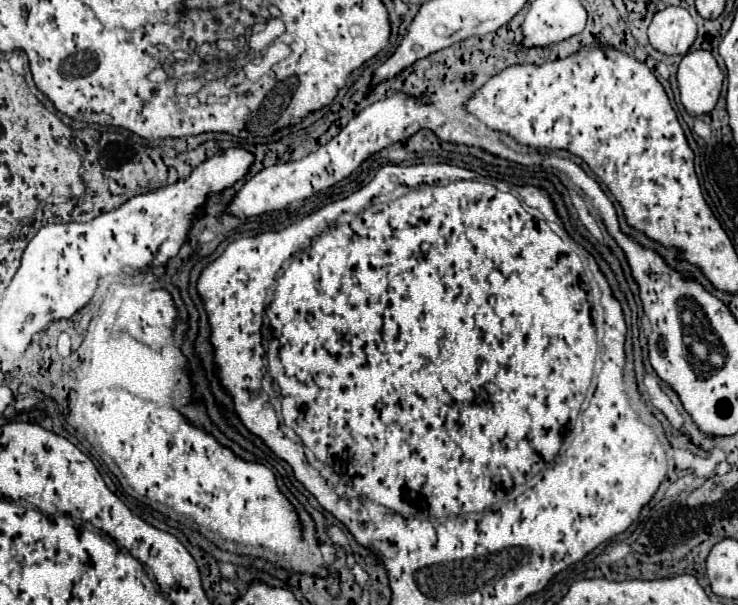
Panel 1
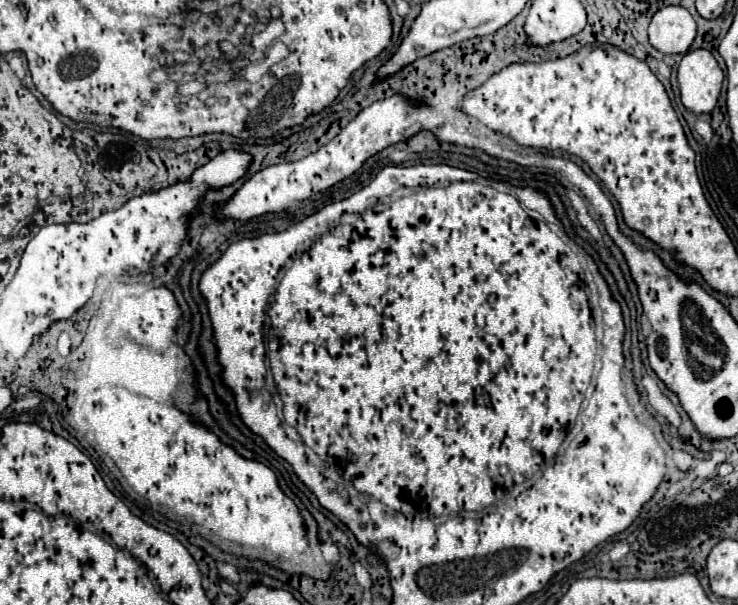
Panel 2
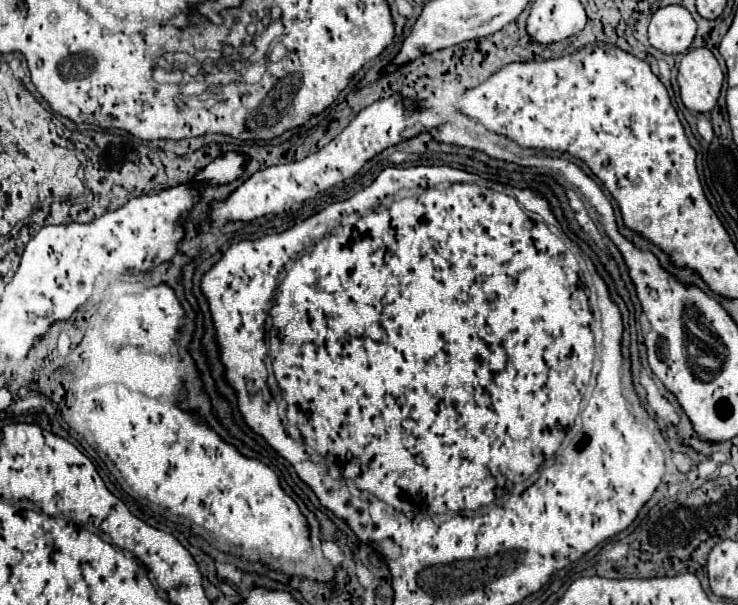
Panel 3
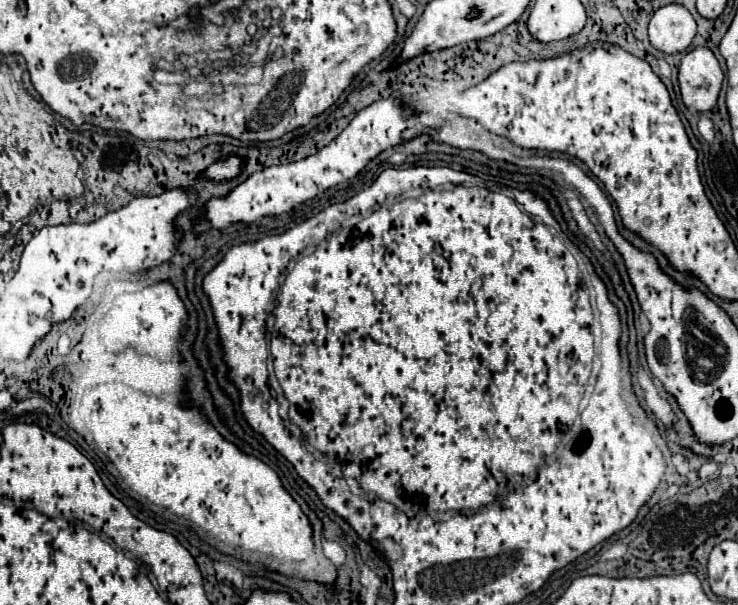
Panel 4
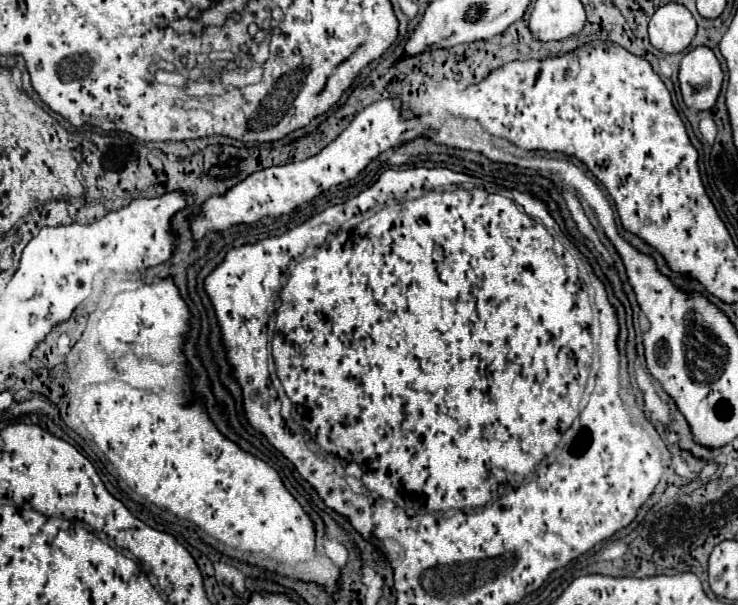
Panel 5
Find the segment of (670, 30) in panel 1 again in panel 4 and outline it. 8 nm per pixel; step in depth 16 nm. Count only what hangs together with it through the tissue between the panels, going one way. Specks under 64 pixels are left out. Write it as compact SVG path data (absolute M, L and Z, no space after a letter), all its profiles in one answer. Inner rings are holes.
M668 4L654 12L650 26L650 44L666 54L684 52L696 36L696 20L680 4Z

